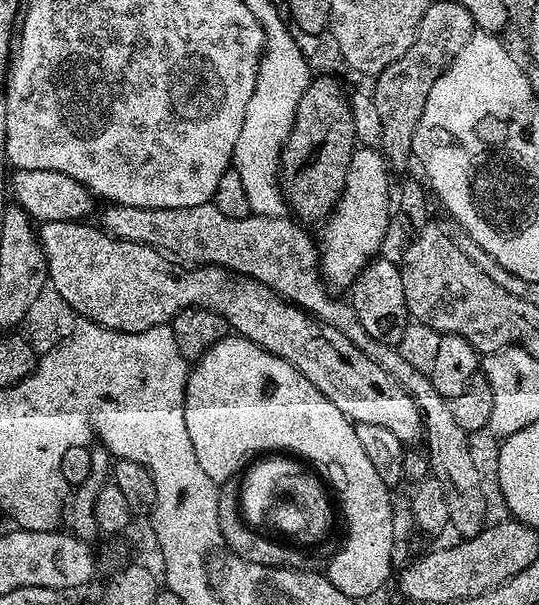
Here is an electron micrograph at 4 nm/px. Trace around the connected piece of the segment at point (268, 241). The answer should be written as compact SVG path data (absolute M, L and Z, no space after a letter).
M210 202L196 204L196 208L136 208L113 204L105 208L106 215L100 226L112 237L153 246L182 264L222 266L244 278L256 280L276 291L279 298L285 298L321 322L344 332L344 336L348 336L348 340L352 340L352 344L356 344L356 348L360 348L376 364L384 362L387 343L377 342L364 332L349 301L342 299L341 302L330 295L333 293L320 273L319 249L293 217L273 218L252 212L246 218L232 220L232 216L224 216L224 212Z

